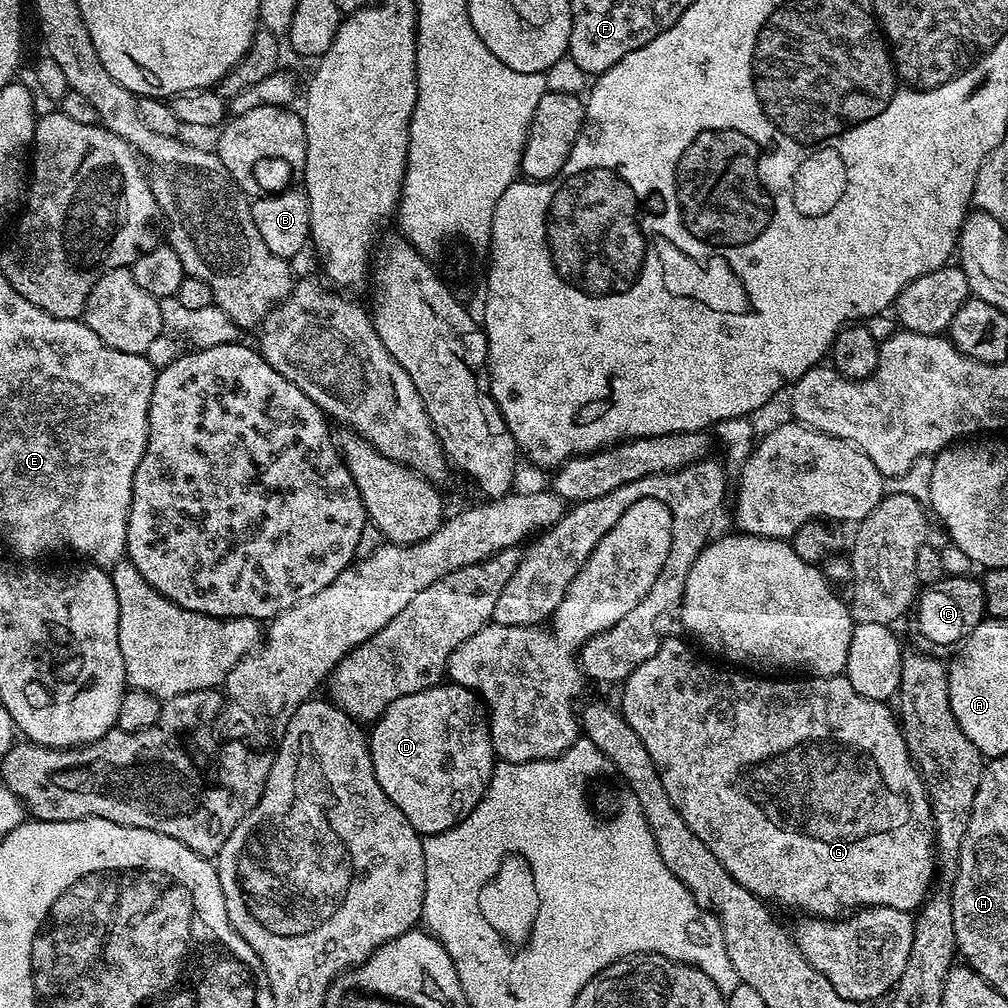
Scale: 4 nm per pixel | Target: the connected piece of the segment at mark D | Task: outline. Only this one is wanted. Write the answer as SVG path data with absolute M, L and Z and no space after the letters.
M441 682L418 694L406 694L394 702L390 702L386 711L371 725L368 749L374 762L374 774L378 778L378 786L382 786L382 790L386 790L386 798L390 798L390 802L394 802L394 806L398 806L398 810L402 810L402 814L406 814L406 822L410 822L410 826L414 826L414 830L420 833L421 837L433 836L442 830L450 830L458 822L462 822L462 818L466 818L466 814L470 814L470 810L474 810L474 806L478 806L478 802L483 798L492 772L498 763L498 757L492 745L488 713L480 697L470 689L451 682Z

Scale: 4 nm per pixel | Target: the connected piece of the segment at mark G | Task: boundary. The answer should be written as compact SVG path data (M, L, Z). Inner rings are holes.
M672 636L669 640L668 637L661 639L654 655L646 658L646 662L634 669L622 684L624 693L618 703L619 711L642 740L642 745L657 767L666 794L670 794L670 802L674 802L678 814L682 814L686 826L690 826L690 830L694 830L694 834L706 842L714 858L722 862L724 869L743 888L765 902L777 900L788 908L800 907L804 911L801 913L821 918L839 917L840 904L848 908L844 910L873 907L915 913L928 897L937 875L936 831L928 791L924 789L924 780L908 752L897 713L893 709L891 712L885 701L862 698L862 694L850 686L848 677L843 674L792 678L796 680L763 680L760 674L728 671L732 672L723 672L704 660L696 660L695 654L678 637Z

